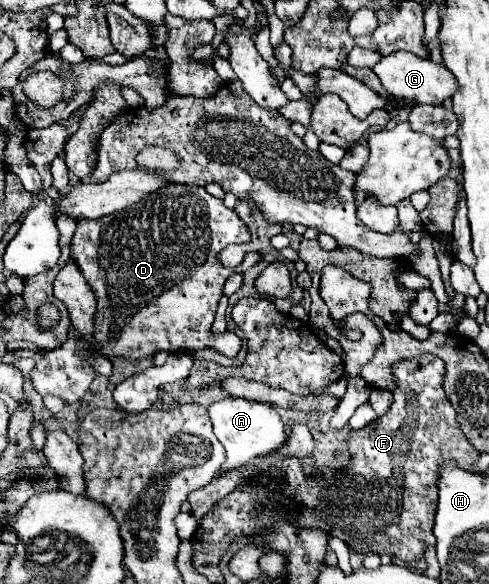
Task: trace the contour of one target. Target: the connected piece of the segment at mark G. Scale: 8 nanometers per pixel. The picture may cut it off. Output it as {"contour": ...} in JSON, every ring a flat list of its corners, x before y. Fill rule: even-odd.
{"contour":[[392,52,384,56,374,66,374,72,390,96,396,96,402,100,416,100,416,104,442,104,456,90,456,80,444,64,436,64,412,52]]}

